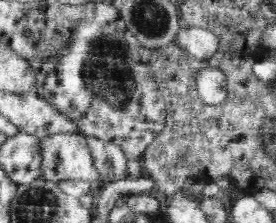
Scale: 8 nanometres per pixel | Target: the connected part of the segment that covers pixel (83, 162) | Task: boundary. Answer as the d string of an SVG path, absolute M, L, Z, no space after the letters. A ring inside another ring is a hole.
M56 133L38 138L41 174L37 179L59 184L64 180L82 180L99 184L99 171L95 167L85 137L79 133Z

